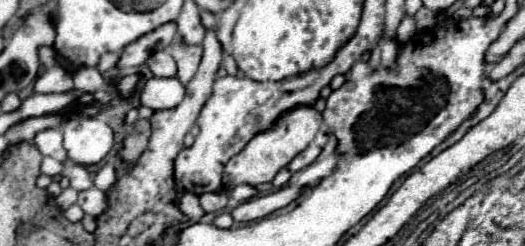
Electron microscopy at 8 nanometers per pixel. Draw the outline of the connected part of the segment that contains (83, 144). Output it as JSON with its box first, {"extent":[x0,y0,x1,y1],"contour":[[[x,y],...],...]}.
{"extent":[63,117,113,165],"contour":[[[73,117],[63,125],[63,145],[75,163],[95,165],[113,147],[113,131],[99,117]]]}

